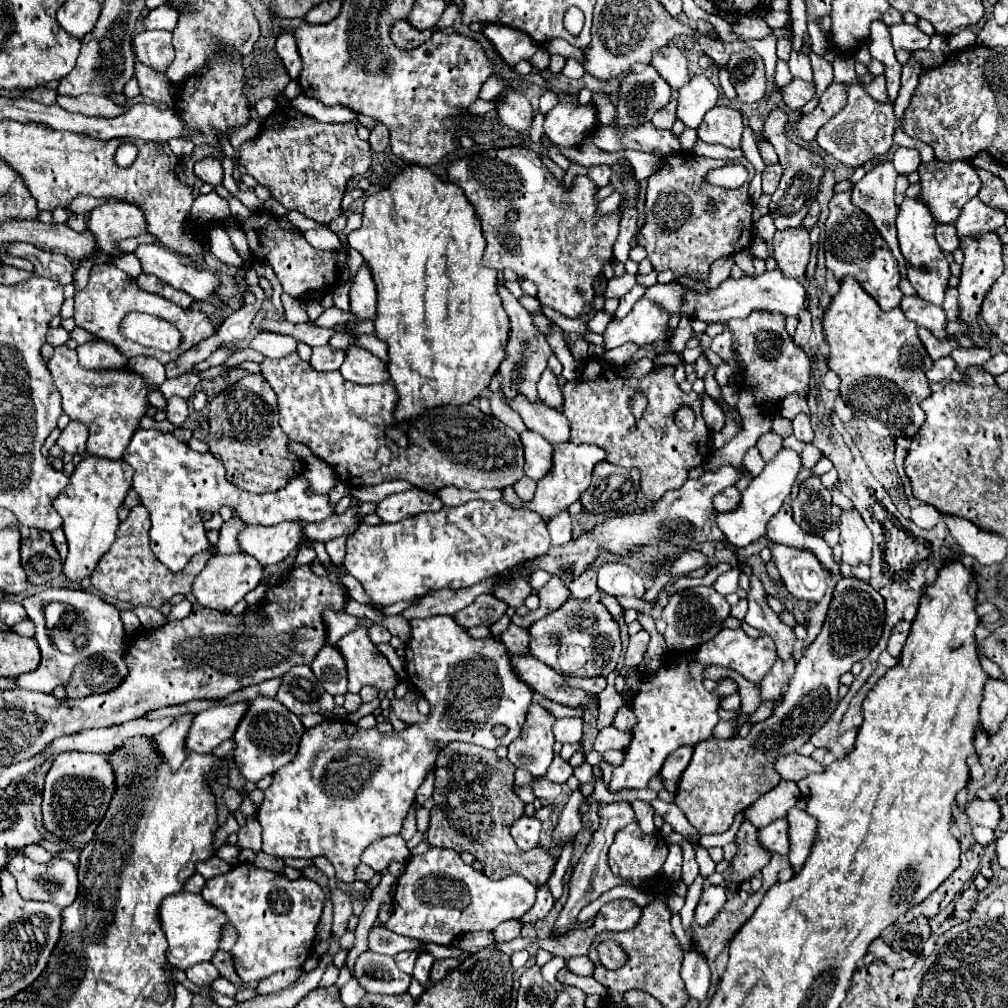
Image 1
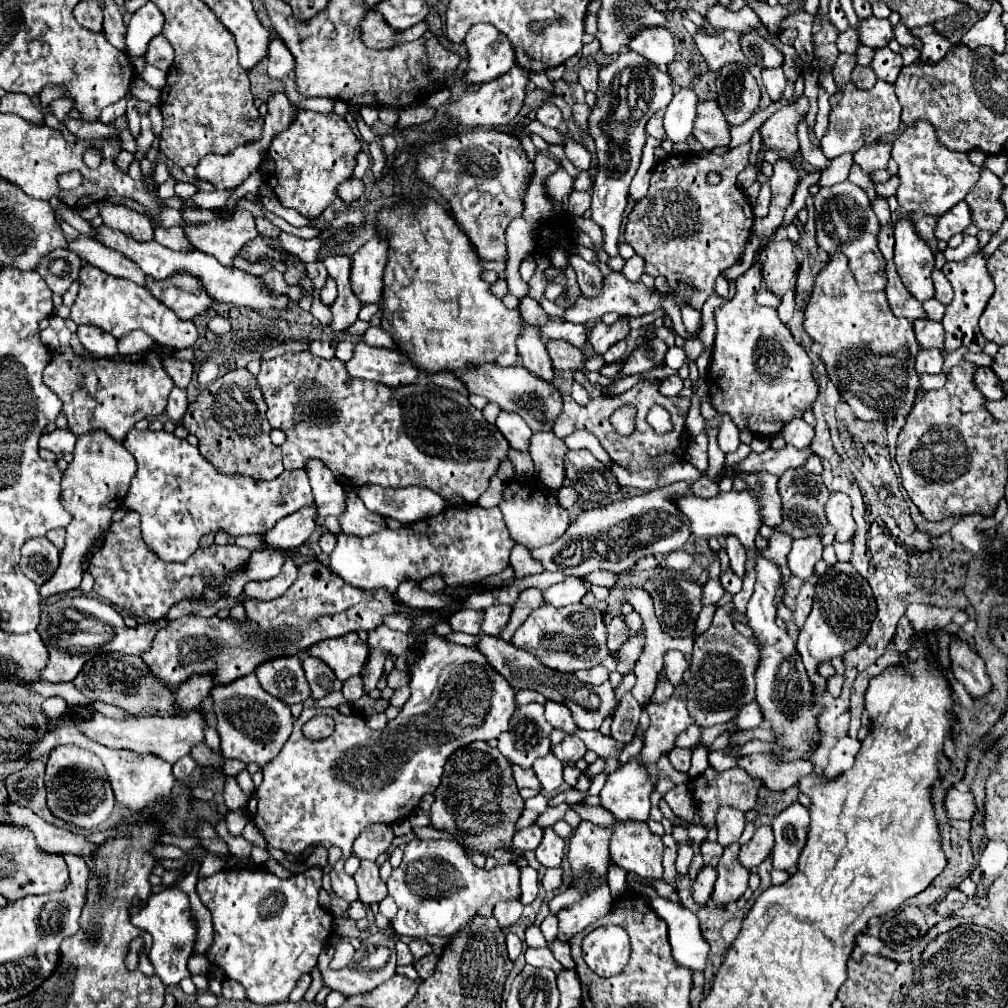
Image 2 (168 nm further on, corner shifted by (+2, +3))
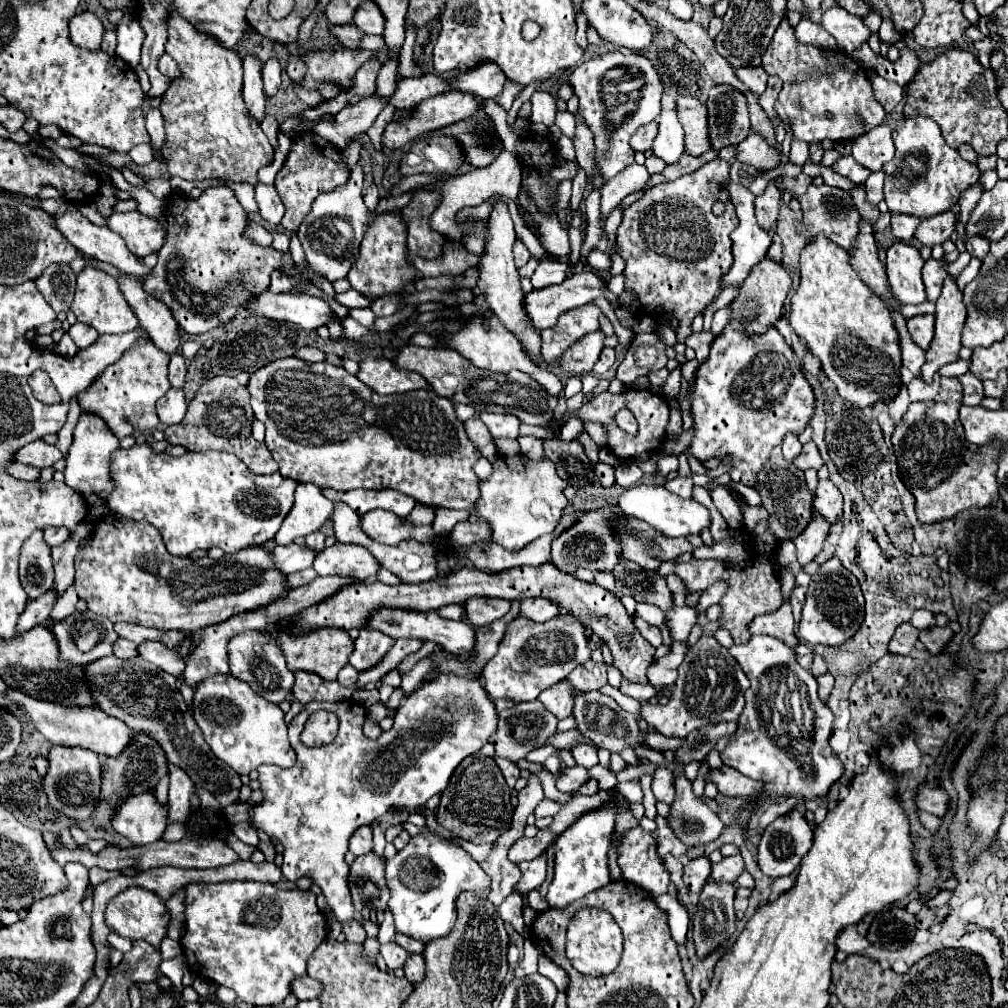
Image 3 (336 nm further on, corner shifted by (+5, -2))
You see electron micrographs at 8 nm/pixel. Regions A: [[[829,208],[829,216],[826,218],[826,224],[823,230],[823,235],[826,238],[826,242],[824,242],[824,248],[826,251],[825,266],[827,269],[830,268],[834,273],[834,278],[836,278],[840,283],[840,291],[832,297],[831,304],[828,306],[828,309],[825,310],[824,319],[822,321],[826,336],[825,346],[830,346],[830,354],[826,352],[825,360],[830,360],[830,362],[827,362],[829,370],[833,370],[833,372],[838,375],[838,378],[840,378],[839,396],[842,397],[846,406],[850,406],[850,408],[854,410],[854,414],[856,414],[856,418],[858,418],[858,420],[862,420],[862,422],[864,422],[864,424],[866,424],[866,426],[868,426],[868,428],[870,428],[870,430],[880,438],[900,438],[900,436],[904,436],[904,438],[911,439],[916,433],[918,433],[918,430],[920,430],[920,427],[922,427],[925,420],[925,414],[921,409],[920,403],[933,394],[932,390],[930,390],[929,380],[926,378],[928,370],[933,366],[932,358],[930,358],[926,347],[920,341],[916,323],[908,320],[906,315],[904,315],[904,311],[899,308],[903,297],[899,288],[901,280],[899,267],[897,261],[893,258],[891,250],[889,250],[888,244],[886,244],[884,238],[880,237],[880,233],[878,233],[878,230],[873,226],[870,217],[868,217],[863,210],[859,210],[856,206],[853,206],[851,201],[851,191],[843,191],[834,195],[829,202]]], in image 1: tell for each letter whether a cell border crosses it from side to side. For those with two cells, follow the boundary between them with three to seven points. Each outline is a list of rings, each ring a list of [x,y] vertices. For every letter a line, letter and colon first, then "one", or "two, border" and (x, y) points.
A: two, border (840, 283), (846, 276), (850, 275), (875, 299), (883, 311), (895, 307), (898, 308)

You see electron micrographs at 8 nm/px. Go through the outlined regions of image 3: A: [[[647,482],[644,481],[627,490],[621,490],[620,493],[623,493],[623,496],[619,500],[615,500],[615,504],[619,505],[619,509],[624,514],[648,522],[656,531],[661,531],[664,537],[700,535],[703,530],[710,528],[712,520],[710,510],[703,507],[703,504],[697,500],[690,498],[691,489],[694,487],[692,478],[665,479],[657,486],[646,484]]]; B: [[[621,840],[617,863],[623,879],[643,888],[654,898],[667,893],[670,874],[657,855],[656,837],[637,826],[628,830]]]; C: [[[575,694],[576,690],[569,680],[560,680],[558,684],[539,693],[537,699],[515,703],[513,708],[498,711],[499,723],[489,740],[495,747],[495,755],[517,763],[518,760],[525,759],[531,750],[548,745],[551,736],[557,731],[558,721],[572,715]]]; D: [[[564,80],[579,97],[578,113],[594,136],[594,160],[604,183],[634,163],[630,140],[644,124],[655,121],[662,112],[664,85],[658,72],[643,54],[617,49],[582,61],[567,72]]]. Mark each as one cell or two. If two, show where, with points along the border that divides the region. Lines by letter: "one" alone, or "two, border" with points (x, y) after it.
A: two, border (660, 483), (671, 491), (689, 498)
B: one
C: two, border (538, 699), (547, 709), (558, 720)
D: one

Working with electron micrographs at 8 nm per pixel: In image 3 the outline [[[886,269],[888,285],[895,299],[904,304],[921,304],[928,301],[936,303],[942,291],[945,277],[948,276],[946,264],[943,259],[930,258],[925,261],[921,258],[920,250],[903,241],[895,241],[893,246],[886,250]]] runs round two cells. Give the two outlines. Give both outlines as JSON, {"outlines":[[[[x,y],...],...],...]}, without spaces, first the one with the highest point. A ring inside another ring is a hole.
{"outlines":[[[[895,241],[886,250],[888,285],[895,299],[904,304],[921,304],[927,301],[922,268],[925,260],[920,250],[903,241]]],[[[930,258],[925,261],[922,268],[922,279],[925,283],[925,291],[927,293],[927,301],[936,303],[940,292],[942,291],[943,282],[947,277],[946,264],[943,259]]]]}

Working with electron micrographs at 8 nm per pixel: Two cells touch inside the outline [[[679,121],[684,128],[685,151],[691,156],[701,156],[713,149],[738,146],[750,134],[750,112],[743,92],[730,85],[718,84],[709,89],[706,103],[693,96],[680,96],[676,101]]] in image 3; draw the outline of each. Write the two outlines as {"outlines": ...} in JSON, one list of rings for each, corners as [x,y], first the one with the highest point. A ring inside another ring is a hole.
{"outlines":[[[[714,85],[709,89],[706,108],[708,111],[708,139],[713,149],[719,151],[729,145],[737,147],[740,142],[746,140],[751,126],[749,106],[743,92],[730,85]]],[[[680,96],[676,104],[679,121],[684,128],[685,151],[699,157],[711,150],[706,103],[693,96]]]]}

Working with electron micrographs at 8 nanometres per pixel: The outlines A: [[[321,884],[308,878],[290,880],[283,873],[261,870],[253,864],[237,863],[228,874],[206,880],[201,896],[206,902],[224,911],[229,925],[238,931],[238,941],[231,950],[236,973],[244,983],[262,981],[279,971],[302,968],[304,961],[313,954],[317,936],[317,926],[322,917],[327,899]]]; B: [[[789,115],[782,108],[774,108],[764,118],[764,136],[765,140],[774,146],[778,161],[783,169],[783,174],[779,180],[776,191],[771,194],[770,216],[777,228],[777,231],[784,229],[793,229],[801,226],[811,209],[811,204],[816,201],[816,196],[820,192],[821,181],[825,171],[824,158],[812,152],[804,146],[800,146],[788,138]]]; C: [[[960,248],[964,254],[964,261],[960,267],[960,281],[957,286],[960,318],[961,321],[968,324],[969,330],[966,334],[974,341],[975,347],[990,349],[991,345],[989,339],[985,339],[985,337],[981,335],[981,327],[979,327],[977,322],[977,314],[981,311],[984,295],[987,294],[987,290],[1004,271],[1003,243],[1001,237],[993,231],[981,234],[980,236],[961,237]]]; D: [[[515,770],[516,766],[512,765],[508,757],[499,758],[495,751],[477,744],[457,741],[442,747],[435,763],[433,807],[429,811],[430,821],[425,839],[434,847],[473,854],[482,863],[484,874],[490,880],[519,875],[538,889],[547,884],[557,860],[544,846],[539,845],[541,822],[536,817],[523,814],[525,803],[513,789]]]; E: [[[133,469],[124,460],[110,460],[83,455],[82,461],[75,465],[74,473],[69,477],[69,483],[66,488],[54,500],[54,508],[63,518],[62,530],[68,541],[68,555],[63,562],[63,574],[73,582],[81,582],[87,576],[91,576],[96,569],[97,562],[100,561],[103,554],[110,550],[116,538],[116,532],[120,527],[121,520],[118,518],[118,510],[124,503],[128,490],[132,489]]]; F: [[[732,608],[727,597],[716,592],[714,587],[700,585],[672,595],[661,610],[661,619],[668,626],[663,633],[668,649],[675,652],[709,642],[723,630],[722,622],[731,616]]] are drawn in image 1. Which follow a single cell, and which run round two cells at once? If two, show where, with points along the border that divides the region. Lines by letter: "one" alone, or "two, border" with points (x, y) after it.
A: one
B: one
C: one
D: two, border (522, 813), (510, 826), (511, 837), (521, 849), (530, 849), (539, 845)
E: one
F: one

